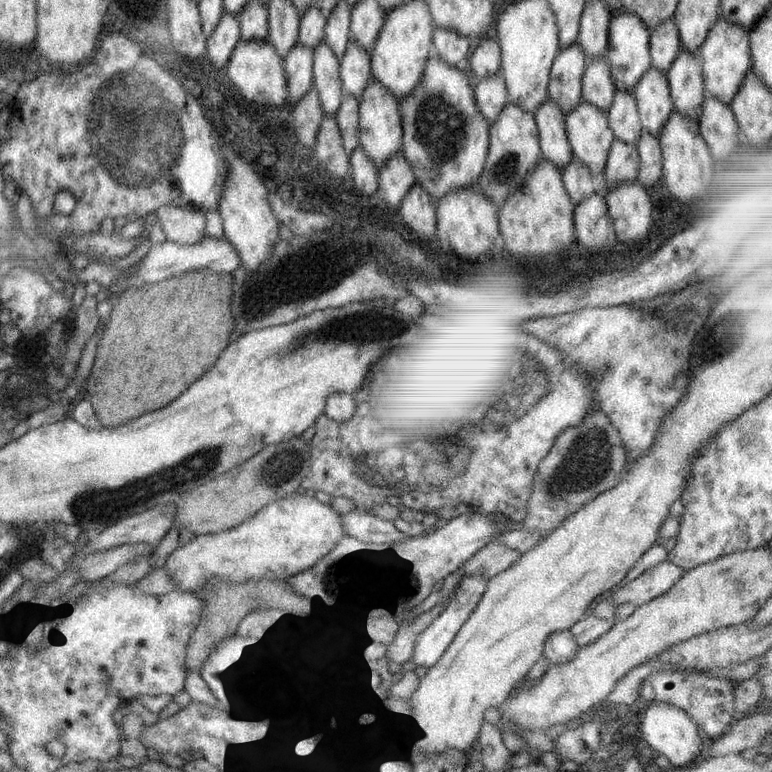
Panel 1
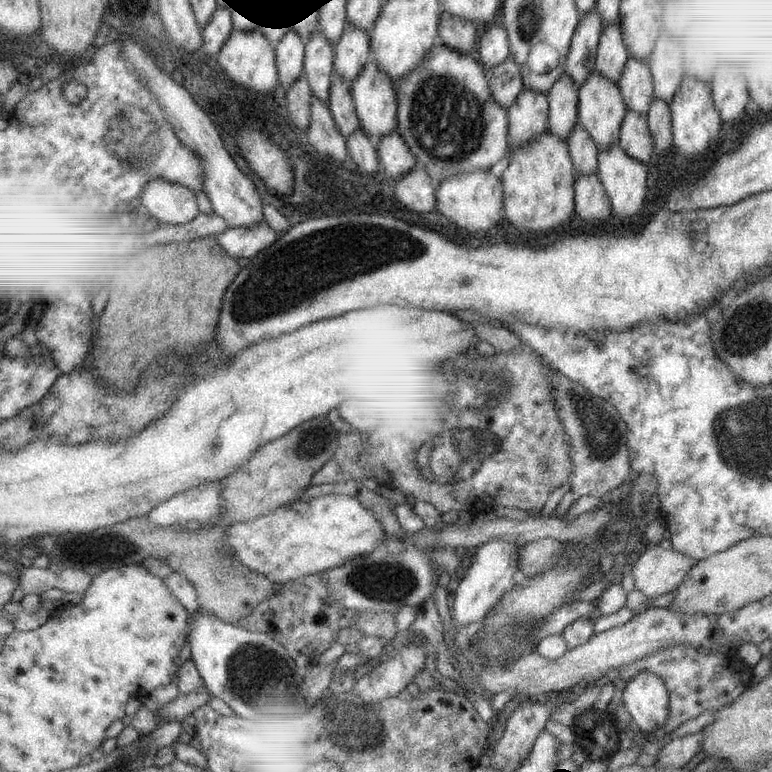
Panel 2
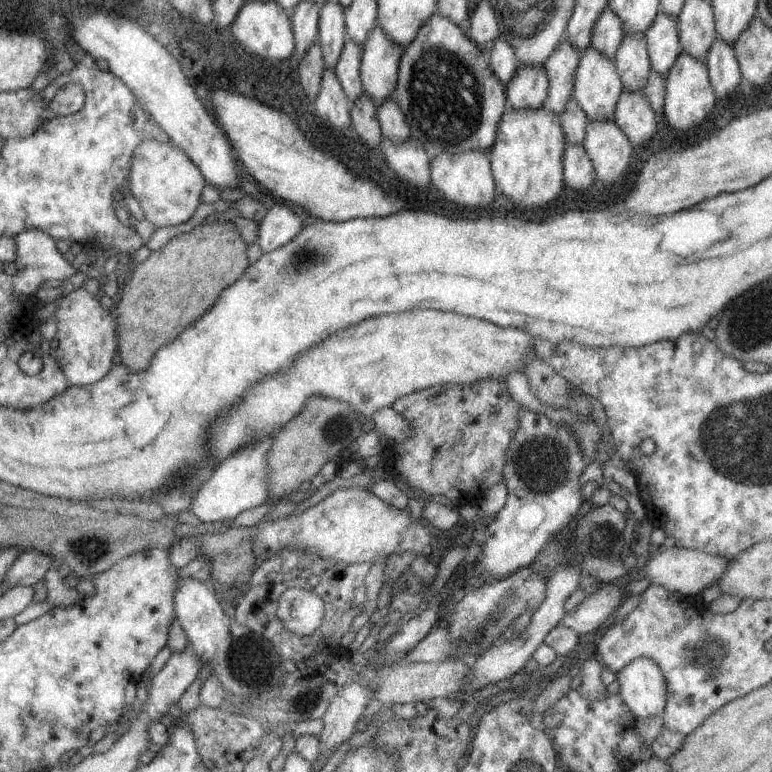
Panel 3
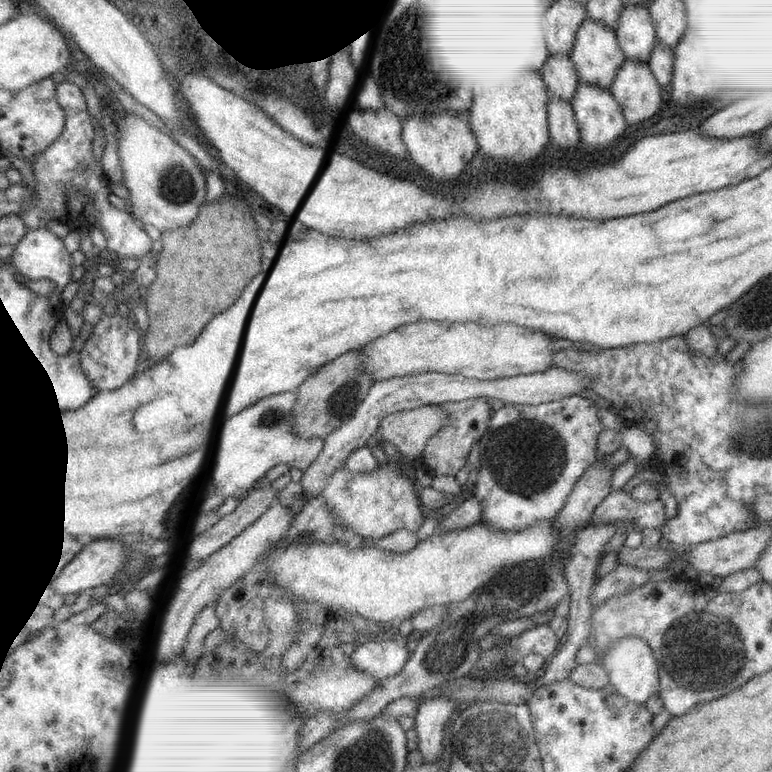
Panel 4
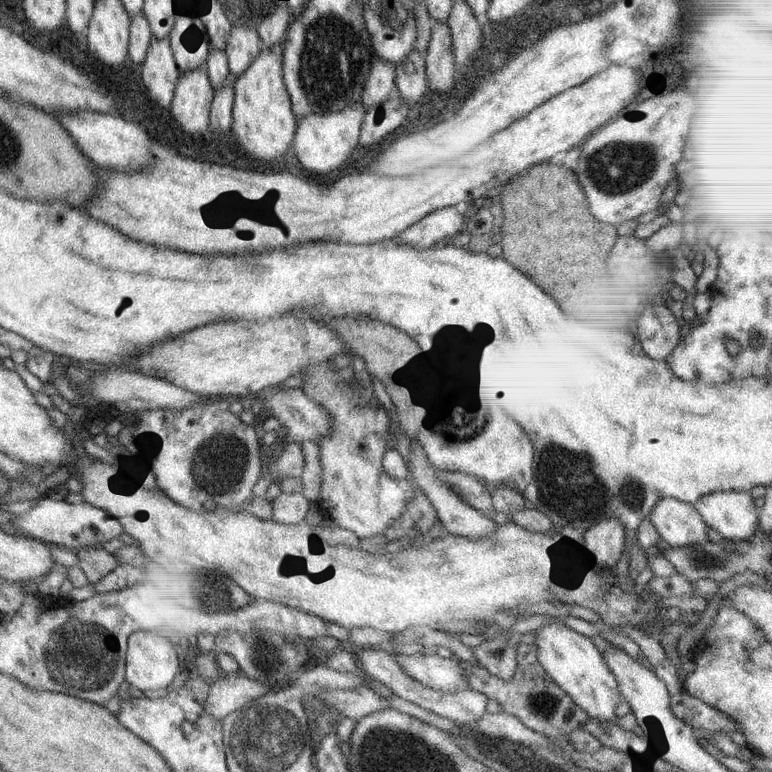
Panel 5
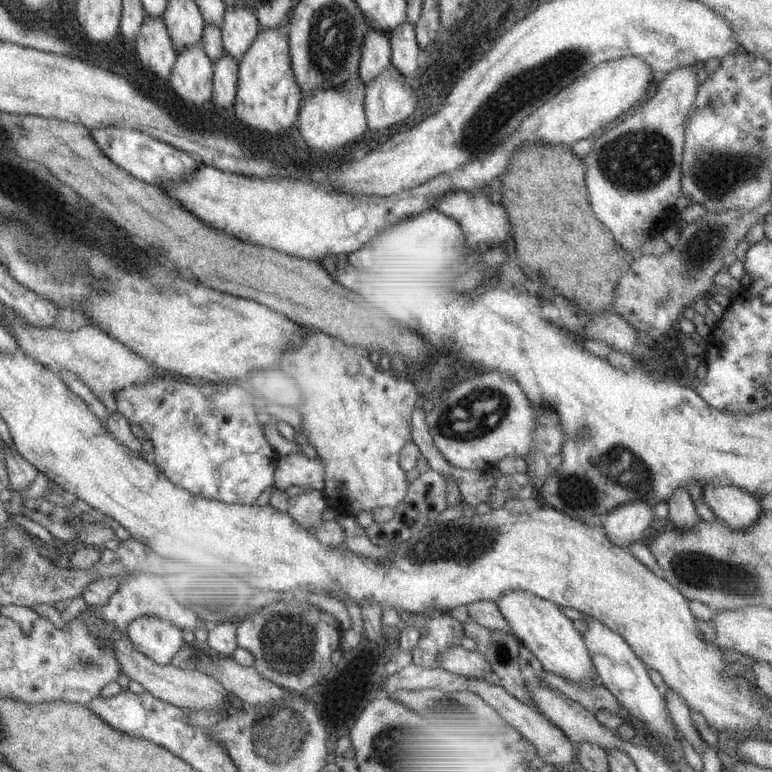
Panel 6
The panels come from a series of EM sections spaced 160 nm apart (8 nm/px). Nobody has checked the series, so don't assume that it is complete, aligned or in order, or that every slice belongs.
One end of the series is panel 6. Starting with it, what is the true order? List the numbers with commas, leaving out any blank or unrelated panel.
6, 5, 4, 3, 2, 1

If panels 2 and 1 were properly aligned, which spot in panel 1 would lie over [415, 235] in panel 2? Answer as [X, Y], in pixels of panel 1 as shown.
[414, 235]

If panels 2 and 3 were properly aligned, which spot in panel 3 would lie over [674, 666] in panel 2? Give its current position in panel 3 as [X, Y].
[682, 670]

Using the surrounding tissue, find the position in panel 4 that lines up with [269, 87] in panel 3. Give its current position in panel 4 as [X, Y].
[274, 102]

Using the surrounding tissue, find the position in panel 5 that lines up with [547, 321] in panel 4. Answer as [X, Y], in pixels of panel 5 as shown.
[212, 332]

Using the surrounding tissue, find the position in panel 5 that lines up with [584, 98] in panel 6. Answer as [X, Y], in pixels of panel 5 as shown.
[594, 104]

